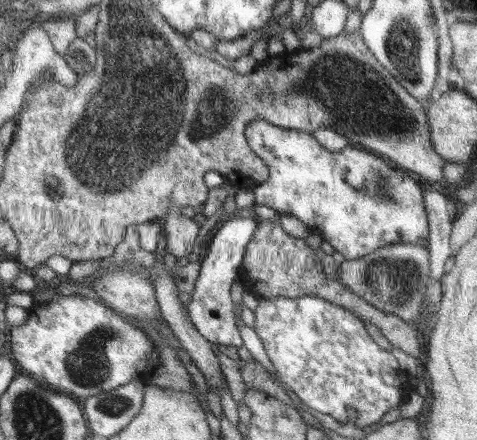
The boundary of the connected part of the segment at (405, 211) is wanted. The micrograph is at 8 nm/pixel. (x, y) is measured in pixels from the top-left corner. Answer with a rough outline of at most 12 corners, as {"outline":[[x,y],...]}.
{"outline":[[258,119],[254,203],[352,261],[428,239],[422,189],[356,145]]}

